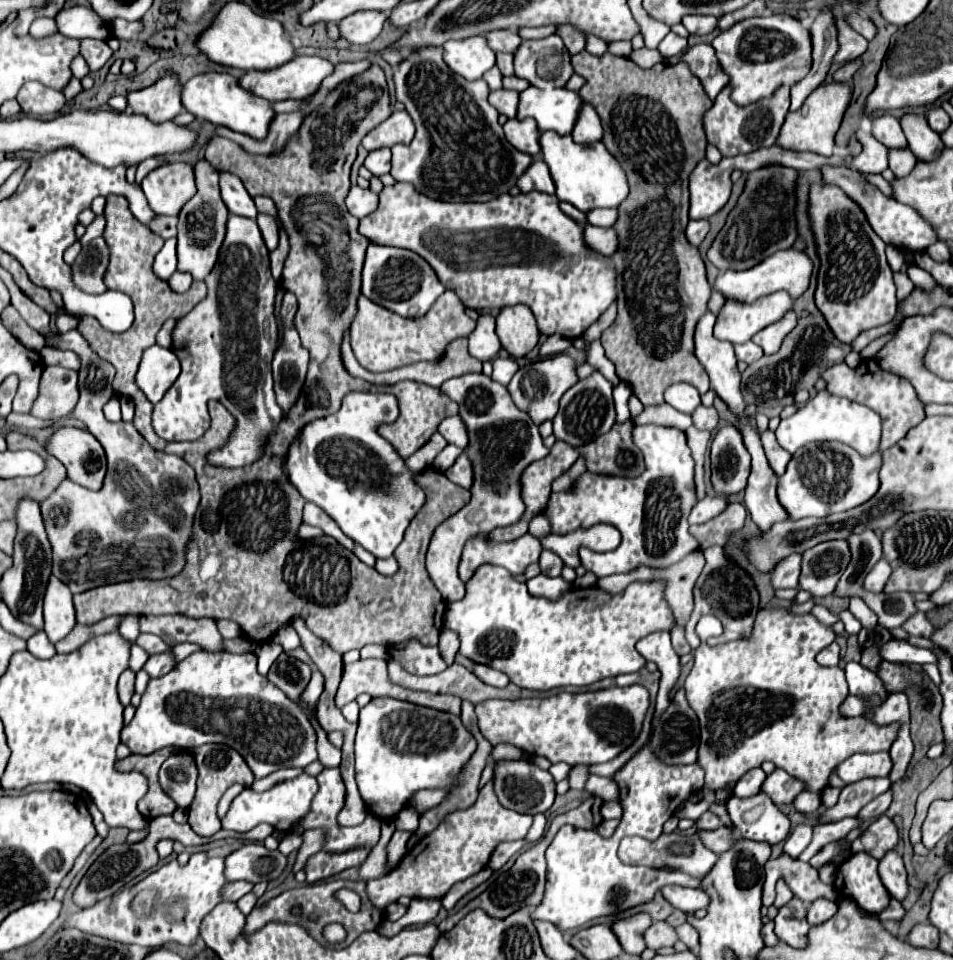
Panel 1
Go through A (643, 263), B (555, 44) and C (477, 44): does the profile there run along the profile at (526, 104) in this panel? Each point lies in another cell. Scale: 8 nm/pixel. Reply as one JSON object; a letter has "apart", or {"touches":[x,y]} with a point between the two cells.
{"A":{"touches":[581,97]},"B":{"touches":[546,88]},"C":"apart"}

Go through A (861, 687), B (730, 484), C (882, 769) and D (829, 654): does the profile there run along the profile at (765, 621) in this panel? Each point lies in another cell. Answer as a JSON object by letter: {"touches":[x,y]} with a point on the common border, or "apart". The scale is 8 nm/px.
{"A":{"touches":[846,682]},"B":"apart","C":{"touches":[861,752]},"D":{"touches":[819,663]}}

